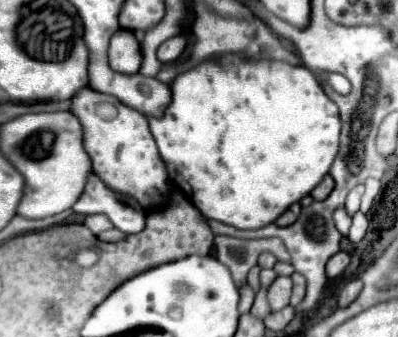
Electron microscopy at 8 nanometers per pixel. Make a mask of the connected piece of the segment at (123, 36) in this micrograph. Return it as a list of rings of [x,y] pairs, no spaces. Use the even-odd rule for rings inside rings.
[[[119,29],[111,37],[108,51],[111,69],[119,73],[137,73],[141,67],[141,47],[135,35],[127,29]]]

